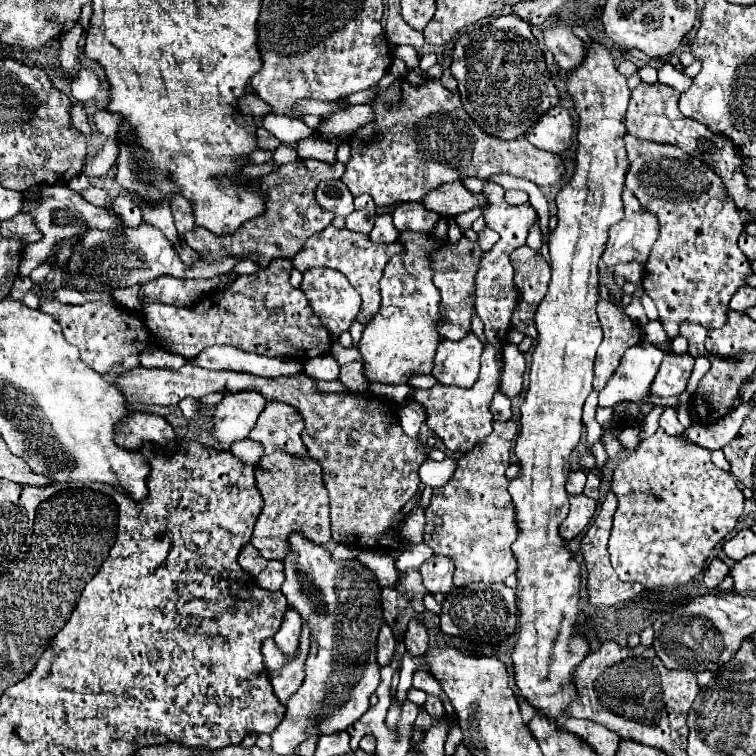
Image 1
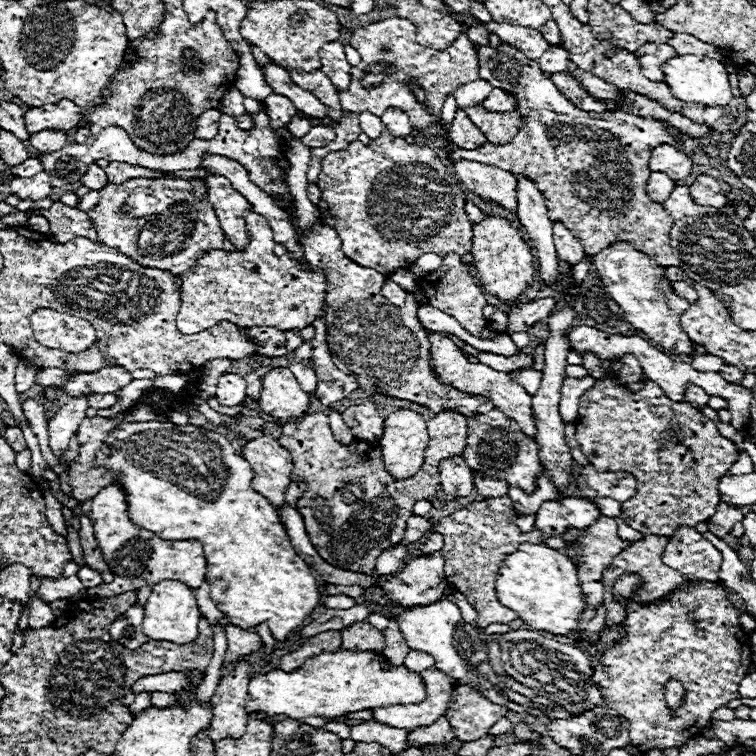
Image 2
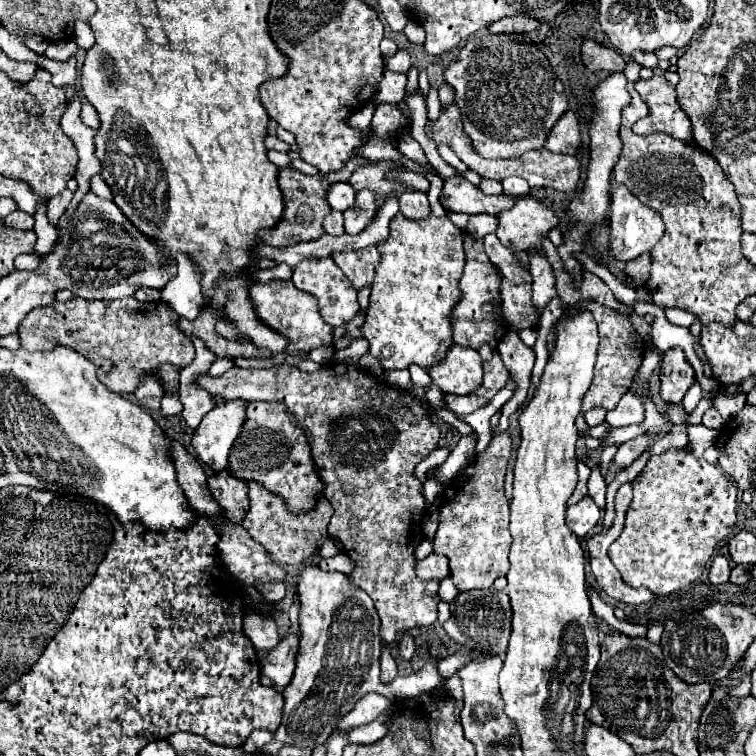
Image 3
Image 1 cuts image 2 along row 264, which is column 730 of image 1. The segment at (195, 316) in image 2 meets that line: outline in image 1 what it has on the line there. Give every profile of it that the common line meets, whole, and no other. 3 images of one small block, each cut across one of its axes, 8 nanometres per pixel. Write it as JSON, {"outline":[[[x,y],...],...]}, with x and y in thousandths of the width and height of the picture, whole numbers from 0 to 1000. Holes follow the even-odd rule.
{"outline":[[[833,177],[825,180],[828,201],[831,201],[831,228],[828,228],[828,249],[839,254],[847,270],[870,286],[873,291],[873,312],[862,328],[862,336],[854,347],[854,360],[849,378],[854,389],[865,397],[878,437],[886,447],[897,444],[897,431],[905,423],[915,423],[929,429],[931,434],[955,434],[960,429],[960,413],[966,394],[987,378],[987,368],[995,362],[992,344],[976,328],[976,312],[984,304],[979,296],[979,280],[960,254],[955,238],[947,228],[931,217],[929,212],[910,206],[892,190],[870,190],[849,183],[839,183]]]}

